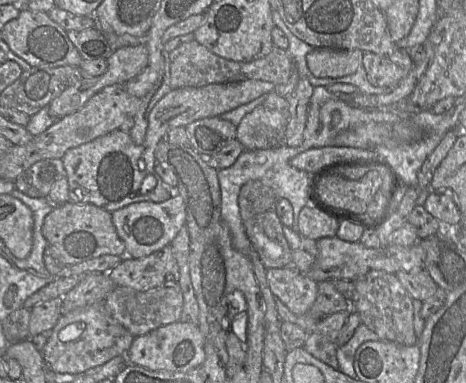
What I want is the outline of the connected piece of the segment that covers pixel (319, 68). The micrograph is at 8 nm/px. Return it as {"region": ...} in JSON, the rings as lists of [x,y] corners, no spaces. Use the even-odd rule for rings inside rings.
{"region":[[[315,48],[307,55],[307,65],[317,78],[338,79],[355,74],[363,67],[364,52]]]}

